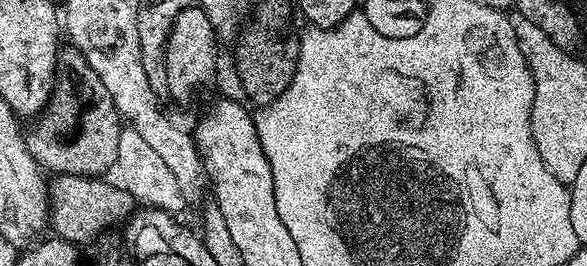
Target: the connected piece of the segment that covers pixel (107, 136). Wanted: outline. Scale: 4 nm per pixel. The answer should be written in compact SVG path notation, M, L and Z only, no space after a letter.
M70 43L64 44L57 54L53 81L59 85L59 90L51 90L35 130L26 134L33 159L41 170L51 175L65 171L78 177L102 178L116 168L121 130L121 118L107 90L108 85L101 83L81 51Z

